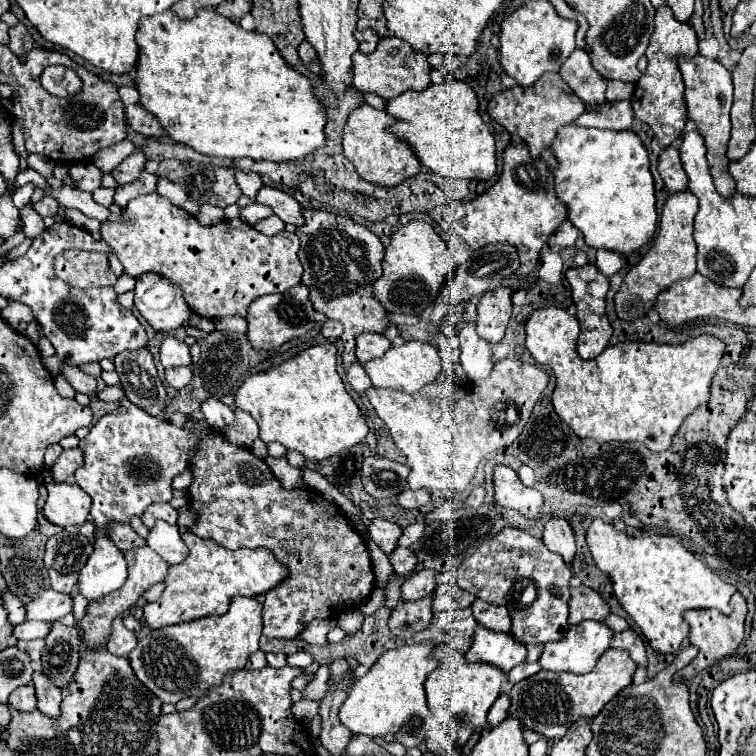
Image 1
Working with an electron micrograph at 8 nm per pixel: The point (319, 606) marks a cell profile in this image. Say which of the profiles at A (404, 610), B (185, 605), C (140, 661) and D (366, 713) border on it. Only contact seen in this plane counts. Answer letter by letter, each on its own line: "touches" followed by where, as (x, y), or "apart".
A: apart
B: touches (248, 548)
C: touches (262, 619)
D: apart

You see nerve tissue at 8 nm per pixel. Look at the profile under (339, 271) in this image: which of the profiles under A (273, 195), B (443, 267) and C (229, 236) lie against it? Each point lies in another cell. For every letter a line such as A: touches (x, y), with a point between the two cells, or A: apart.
A: touches (303, 218)
B: touches (375, 281)
C: touches (298, 257)

